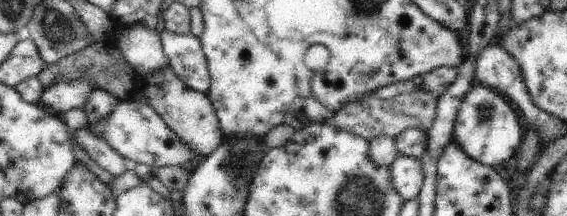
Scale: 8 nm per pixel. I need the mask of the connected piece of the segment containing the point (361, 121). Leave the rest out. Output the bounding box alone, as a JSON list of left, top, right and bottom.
[325,89,438,142]

